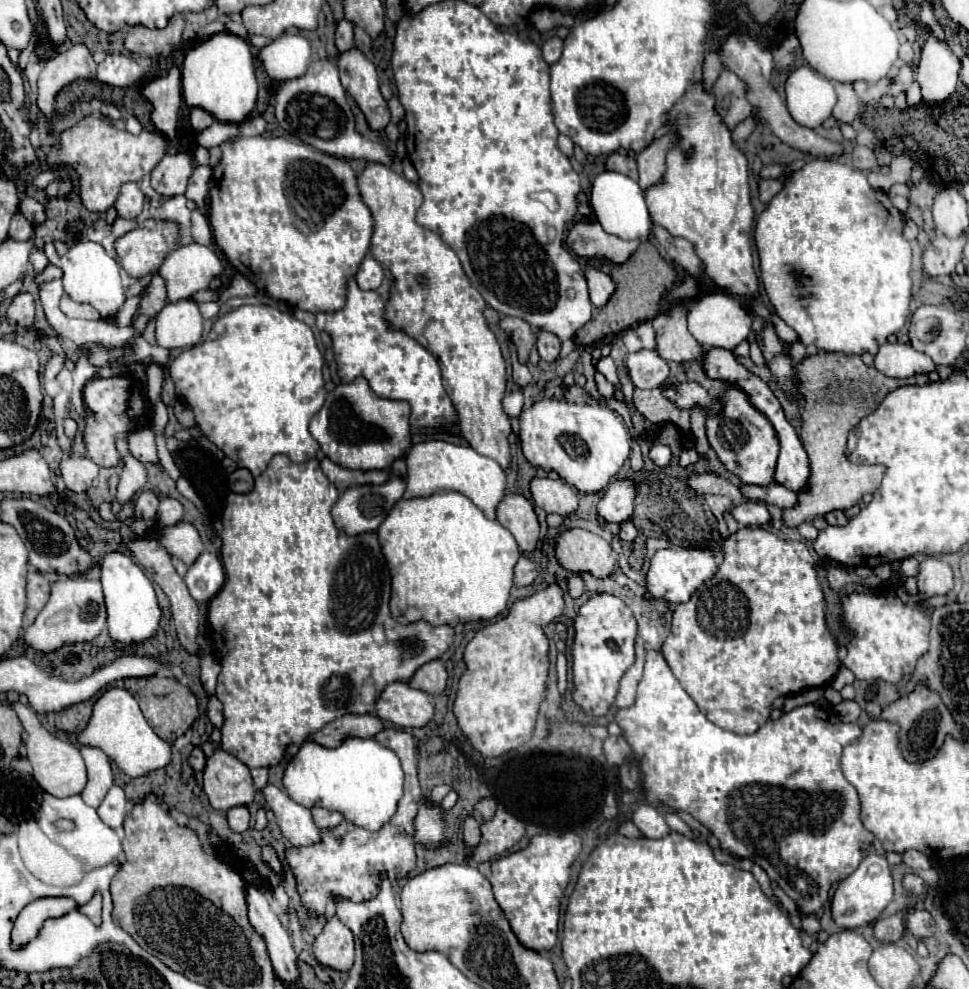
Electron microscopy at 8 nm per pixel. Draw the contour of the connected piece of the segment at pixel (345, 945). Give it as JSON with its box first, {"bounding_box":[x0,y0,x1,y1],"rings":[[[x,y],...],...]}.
{"bounding_box":[313,916,353,970],"rings":[[[331,916],[313,942],[313,954],[323,966],[333,970],[349,970],[353,964],[351,930],[337,916]]]}

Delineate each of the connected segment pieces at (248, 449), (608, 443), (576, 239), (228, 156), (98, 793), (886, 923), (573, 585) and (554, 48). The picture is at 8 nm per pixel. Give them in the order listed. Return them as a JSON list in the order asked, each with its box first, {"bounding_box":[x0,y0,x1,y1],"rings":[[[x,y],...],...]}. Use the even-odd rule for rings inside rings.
[{"bounding_box":[169,306,325,476],"rings":[[[241,306],[219,316],[209,332],[209,336],[193,348],[183,350],[169,366],[171,378],[179,400],[183,400],[195,414],[199,430],[219,446],[225,456],[235,460],[239,468],[251,470],[259,476],[275,454],[285,454],[293,462],[307,462],[315,458],[319,444],[309,432],[309,420],[321,410],[325,402],[323,388],[323,368],[325,360],[317,348],[311,328],[283,314],[271,306]]]},{"bounding_box":[519,400,629,494],"rings":[[[539,400],[519,416],[519,440],[523,456],[543,470],[555,470],[581,494],[605,490],[629,456],[629,430],[625,422],[603,406],[573,404],[567,400]]]},{"bounding_box":[567,220,639,264],"rings":[[[581,220],[573,224],[567,234],[567,246],[585,258],[607,258],[615,264],[623,264],[639,246],[639,240],[621,240],[607,234],[599,222]]]},{"bounding_box":[209,136,373,312],"rings":[[[253,136],[253,138],[239,138],[231,144],[221,144],[223,150],[223,158],[221,162],[213,168],[213,178],[211,178],[211,190],[209,190],[209,224],[213,230],[213,238],[215,244],[219,246],[219,250],[227,256],[227,260],[245,276],[249,276],[249,280],[257,286],[257,290],[265,290],[269,296],[277,298],[277,300],[285,300],[289,304],[293,304],[295,308],[307,310],[307,312],[335,312],[341,310],[345,304],[345,294],[347,294],[347,280],[351,276],[355,276],[363,256],[369,250],[371,244],[371,234],[373,234],[373,222],[371,222],[371,212],[369,208],[363,204],[361,196],[359,196],[359,188],[357,188],[357,178],[355,172],[351,170],[351,166],[343,160],[343,158],[335,158],[329,154],[323,154],[319,150],[315,150],[313,146],[307,146],[301,139],[295,136]]]},{"bounding_box":[79,746,113,808],"rings":[[[79,746],[83,758],[85,758],[85,766],[87,766],[87,786],[83,788],[81,796],[83,800],[97,808],[101,804],[101,800],[105,798],[107,790],[113,786],[113,774],[111,774],[111,764],[107,754],[103,754],[99,748],[91,748],[91,746]]]},{"bounding_box":[873,912,905,942],"rings":[[[899,912],[895,916],[877,920],[873,926],[873,936],[879,942],[897,942],[903,934],[905,934],[905,926],[903,926],[903,916],[905,912]]]},{"bounding_box":[567,574,585,598],"rings":[[[581,574],[571,576],[569,582],[567,582],[567,588],[569,588],[569,594],[571,594],[573,598],[579,598],[579,596],[585,592],[585,582],[583,582]]]},{"bounding_box":[541,36,563,64],"rings":[[[559,36],[549,38],[549,40],[543,44],[543,48],[541,48],[543,58],[545,58],[545,62],[547,62],[547,64],[557,62],[557,60],[559,60],[559,56],[561,56],[561,50],[563,50],[563,40],[561,40]]]}]

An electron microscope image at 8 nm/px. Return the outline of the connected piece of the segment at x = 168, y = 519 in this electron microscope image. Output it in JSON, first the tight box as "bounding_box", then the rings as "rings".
{"bounding_box":[157,498,185,526],"rings":[[[172,498],[172,502],[161,501],[157,522],[165,524],[165,526],[171,526],[171,524],[177,524],[179,518],[183,518],[183,514],[185,514],[185,508],[178,500]]]}

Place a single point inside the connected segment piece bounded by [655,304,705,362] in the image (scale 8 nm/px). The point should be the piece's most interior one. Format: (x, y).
(674, 342)

